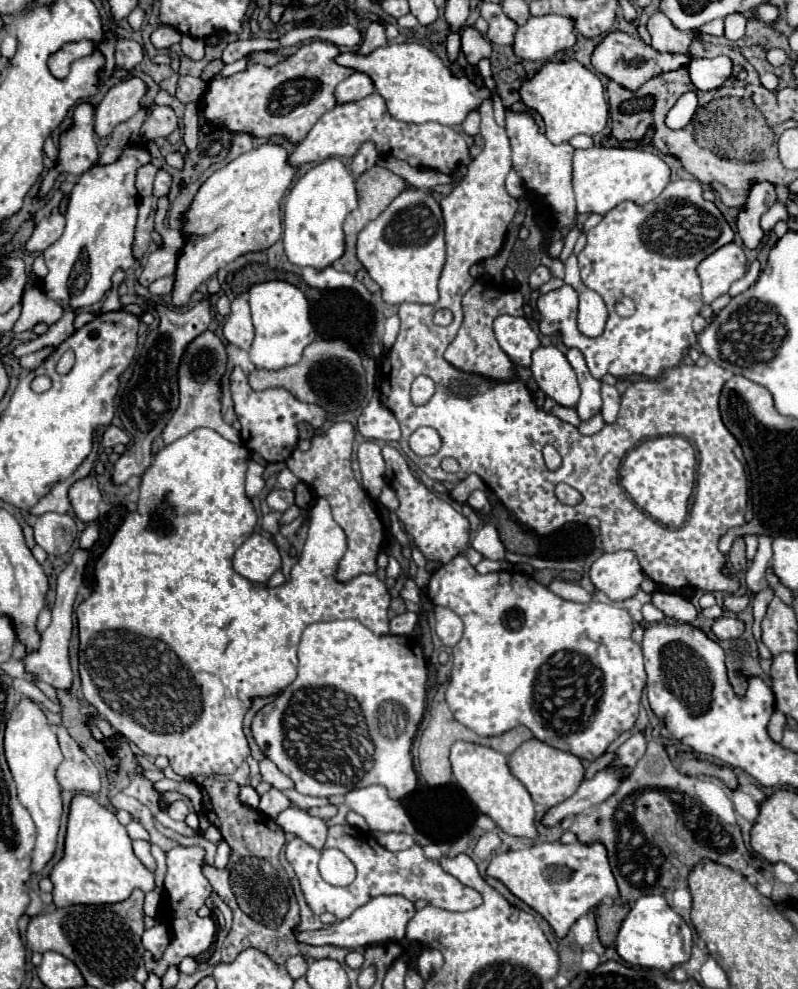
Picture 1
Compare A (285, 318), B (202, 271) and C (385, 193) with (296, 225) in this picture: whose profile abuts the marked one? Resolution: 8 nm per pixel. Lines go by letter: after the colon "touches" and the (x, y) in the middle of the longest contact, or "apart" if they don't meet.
A: apart
B: touches (282, 210)
C: touches (345, 219)

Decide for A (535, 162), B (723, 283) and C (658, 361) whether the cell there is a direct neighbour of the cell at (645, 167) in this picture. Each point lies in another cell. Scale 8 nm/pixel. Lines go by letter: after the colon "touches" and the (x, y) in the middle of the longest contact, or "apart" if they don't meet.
A: touches (571, 185)
B: apart
C: touches (636, 202)

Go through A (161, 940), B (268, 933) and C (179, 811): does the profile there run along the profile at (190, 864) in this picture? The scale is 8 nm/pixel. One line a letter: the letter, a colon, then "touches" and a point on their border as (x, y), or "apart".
A: touches (165, 949)
B: touches (205, 876)
C: apart

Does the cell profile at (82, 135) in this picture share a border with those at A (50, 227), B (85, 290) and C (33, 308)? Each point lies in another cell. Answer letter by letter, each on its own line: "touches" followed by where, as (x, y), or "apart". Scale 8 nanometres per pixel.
A: apart
B: touches (88, 168)
C: apart

